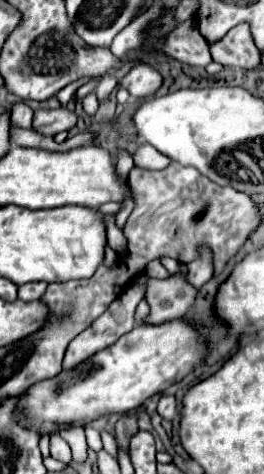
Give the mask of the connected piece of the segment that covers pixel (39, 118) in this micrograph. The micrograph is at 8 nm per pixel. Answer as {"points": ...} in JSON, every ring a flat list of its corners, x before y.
{"points":[[41,109,41,111,35,111,33,129,53,137,59,131,69,131,75,123,77,123,77,117,69,109]]}

